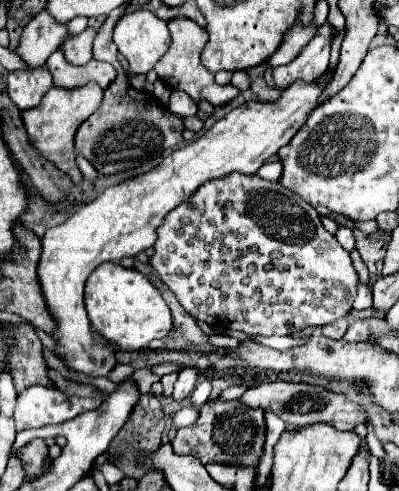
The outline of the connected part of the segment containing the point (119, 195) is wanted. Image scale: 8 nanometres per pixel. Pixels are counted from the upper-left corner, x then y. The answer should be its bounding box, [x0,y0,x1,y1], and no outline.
[38,74,332,376]

